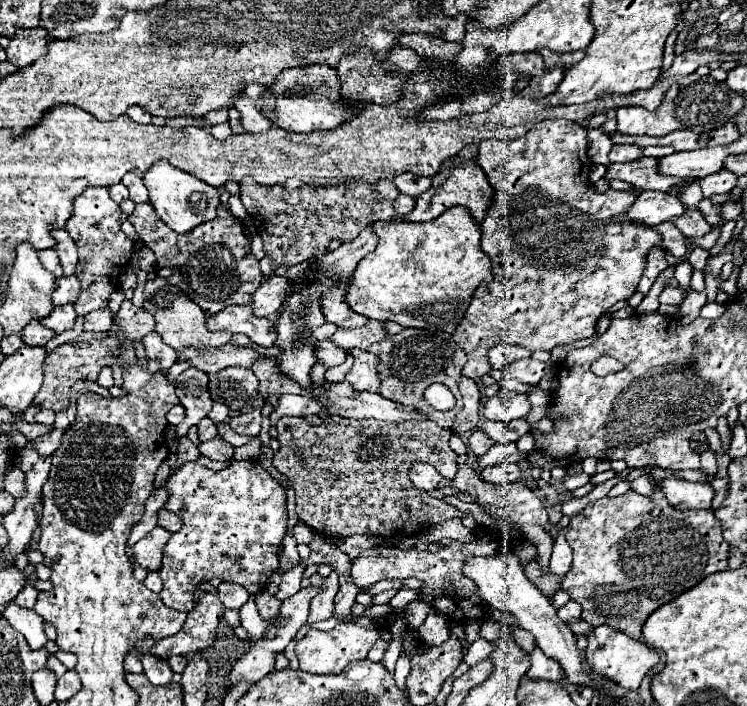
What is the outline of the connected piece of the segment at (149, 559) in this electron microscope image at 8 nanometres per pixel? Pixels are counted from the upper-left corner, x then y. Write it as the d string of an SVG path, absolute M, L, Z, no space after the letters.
M155 526L143 540L131 546L135 562L145 566L147 570L159 570L161 568L161 558L163 558L163 548L169 542L171 534L163 530L161 526Z

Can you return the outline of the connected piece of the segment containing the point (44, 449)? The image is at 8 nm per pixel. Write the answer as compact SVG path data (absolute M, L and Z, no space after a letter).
M53 428L51 432L47 432L47 434L31 440L31 442L33 442L33 446L37 448L37 452L39 452L41 456L49 456L49 454L53 454L53 452L59 448L59 442L61 442L63 434L65 434L65 430Z

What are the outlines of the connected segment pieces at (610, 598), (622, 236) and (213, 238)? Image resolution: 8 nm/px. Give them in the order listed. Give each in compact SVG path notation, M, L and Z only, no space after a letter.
M629 490L623 496L605 496L593 504L587 504L571 518L565 538L573 550L573 564L563 578L563 590L571 596L571 600L583 606L581 618L591 626L607 624L635 640L641 640L641 626L653 610L693 588L705 576L727 570L729 546L723 540L721 522L715 518L713 510L681 512L673 508L667 498L663 498L663 490L655 490L651 498Z
M541 120L537 122L535 128L531 128L525 136L517 138L517 140L483 140L479 144L479 154L477 154L477 162L483 168L491 188L493 188L493 202L487 208L487 214L481 222L481 250L489 256L489 260L493 262L493 280L489 284L481 284L475 294L473 300L463 316L463 320L459 322L457 330L453 332L455 342L459 342L459 346L465 350L467 354L467 364L463 366L463 376L479 380L481 376L489 374L491 362L487 358L489 348L505 342L505 344L515 344L515 346L523 346L531 352L535 350L545 350L551 352L555 346L565 346L565 344L573 344L577 340L583 338L591 338L595 334L595 324L597 318L611 308L613 304L617 304L619 300L629 300L633 296L633 292L637 290L639 278L645 270L647 264L647 254L651 248L661 246L659 242L659 234L653 230L653 226L641 224L641 222L625 222L625 220L617 220L617 214L625 214L631 204L635 202L637 194L641 194L641 190L613 190L609 188L607 192L597 192L593 182L589 180L589 172L591 172L592 159L587 154L587 128L583 128L577 122L569 120Z
M149 202L137 204L135 212L127 218L143 244L157 256L157 276L181 288L193 302L197 302L207 316L231 304L251 304L263 274L259 260L251 254L251 240L243 232L243 224L225 206L219 206L217 218L197 226L187 234L173 232L153 210Z

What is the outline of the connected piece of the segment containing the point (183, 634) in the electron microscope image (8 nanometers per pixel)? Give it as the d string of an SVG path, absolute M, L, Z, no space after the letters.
M203 592L199 600L195 600L195 606L191 612L187 612L187 620L183 624L183 630L179 630L179 634L171 636L171 638L141 638L137 644L135 644L135 650L139 654L151 654L151 656L157 656L157 658L163 658L167 660L169 656L173 654L197 654L205 648L209 648L215 640L215 630L217 630L217 624L223 616L223 610L225 606L221 604L219 596L215 592Z

